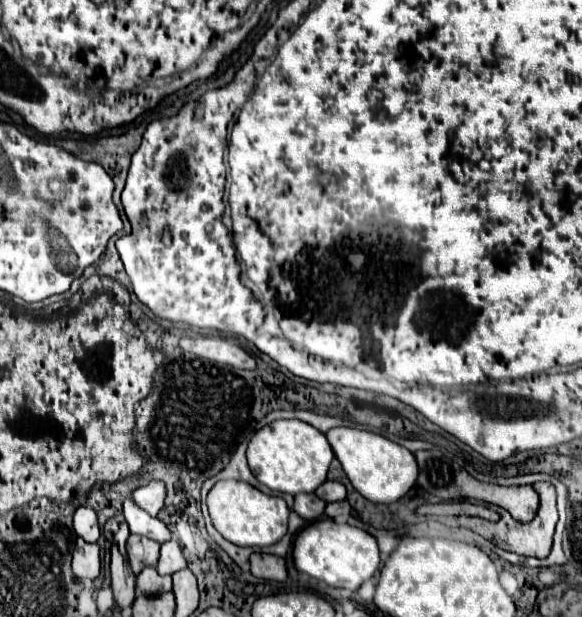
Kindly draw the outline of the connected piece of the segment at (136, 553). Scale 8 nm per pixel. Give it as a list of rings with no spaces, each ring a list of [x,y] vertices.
[[[129,535],[127,541],[127,555],[129,563],[135,575],[139,575],[145,567],[155,567],[159,559],[159,545],[155,541],[149,541],[147,537]]]

